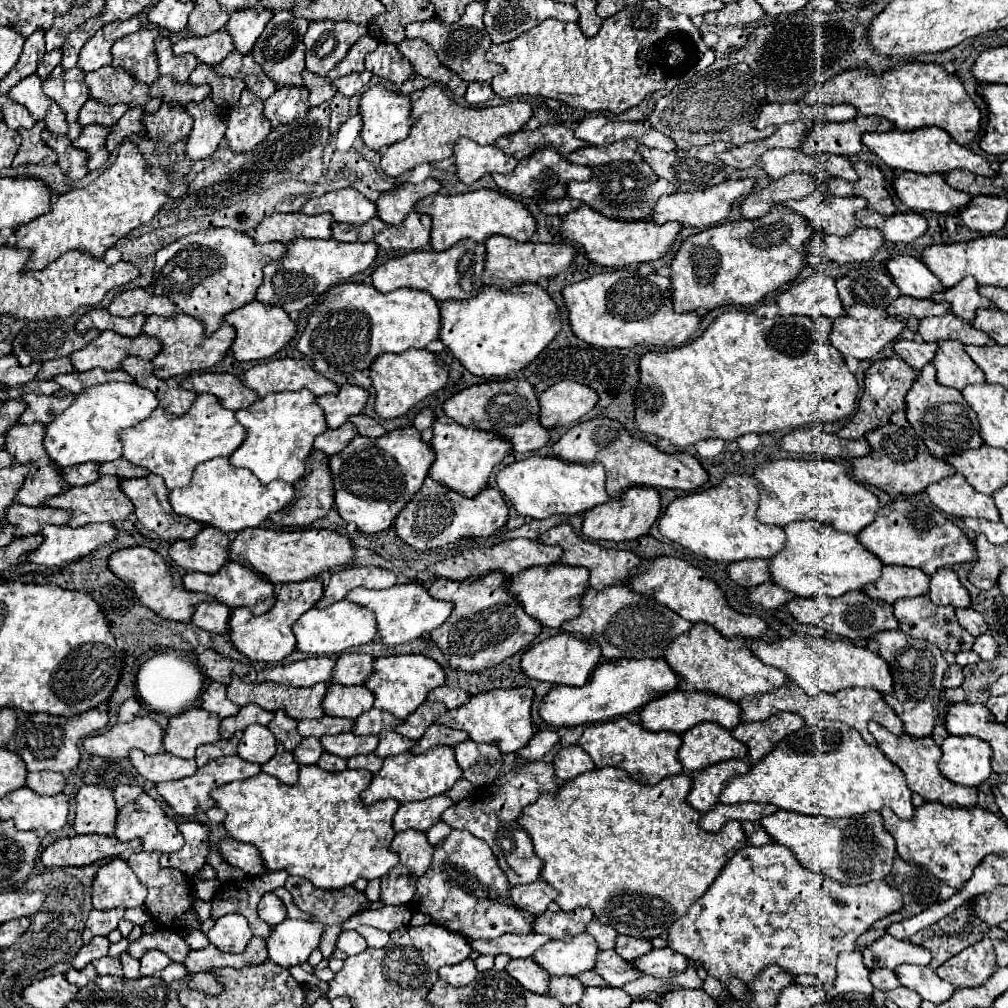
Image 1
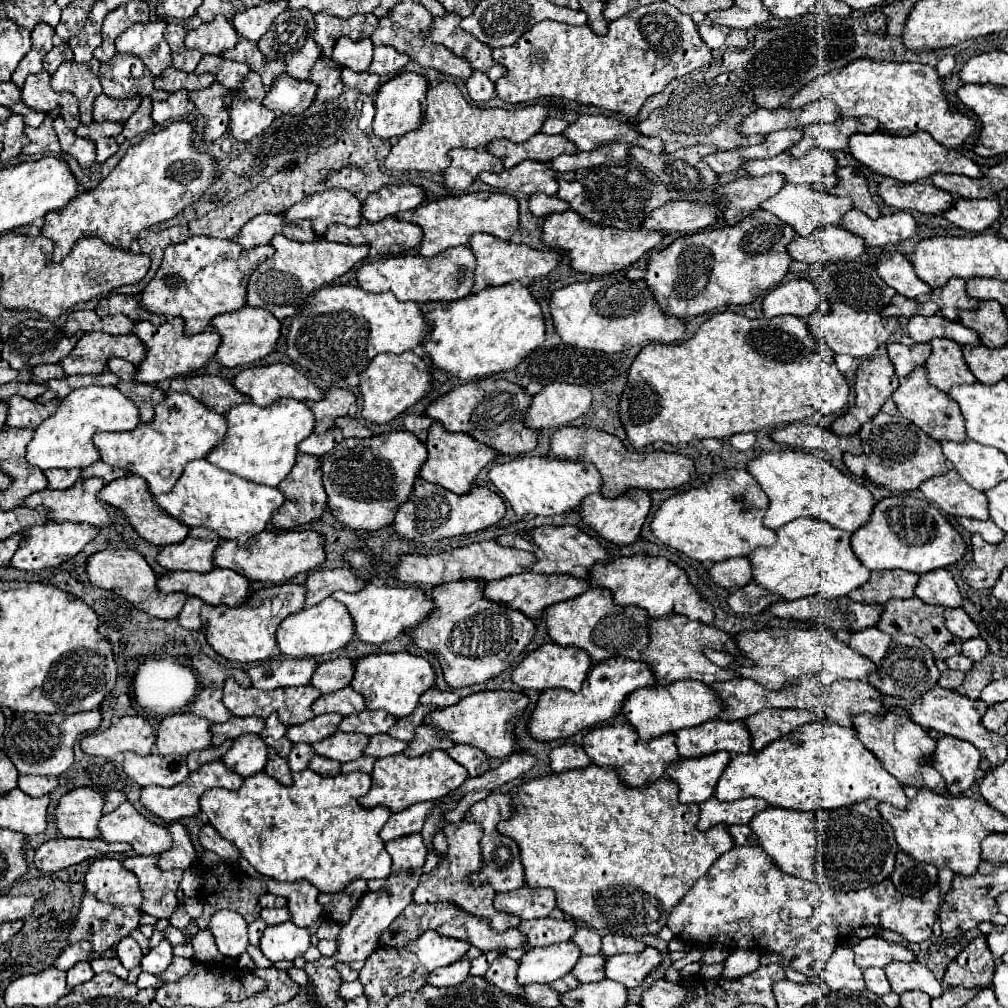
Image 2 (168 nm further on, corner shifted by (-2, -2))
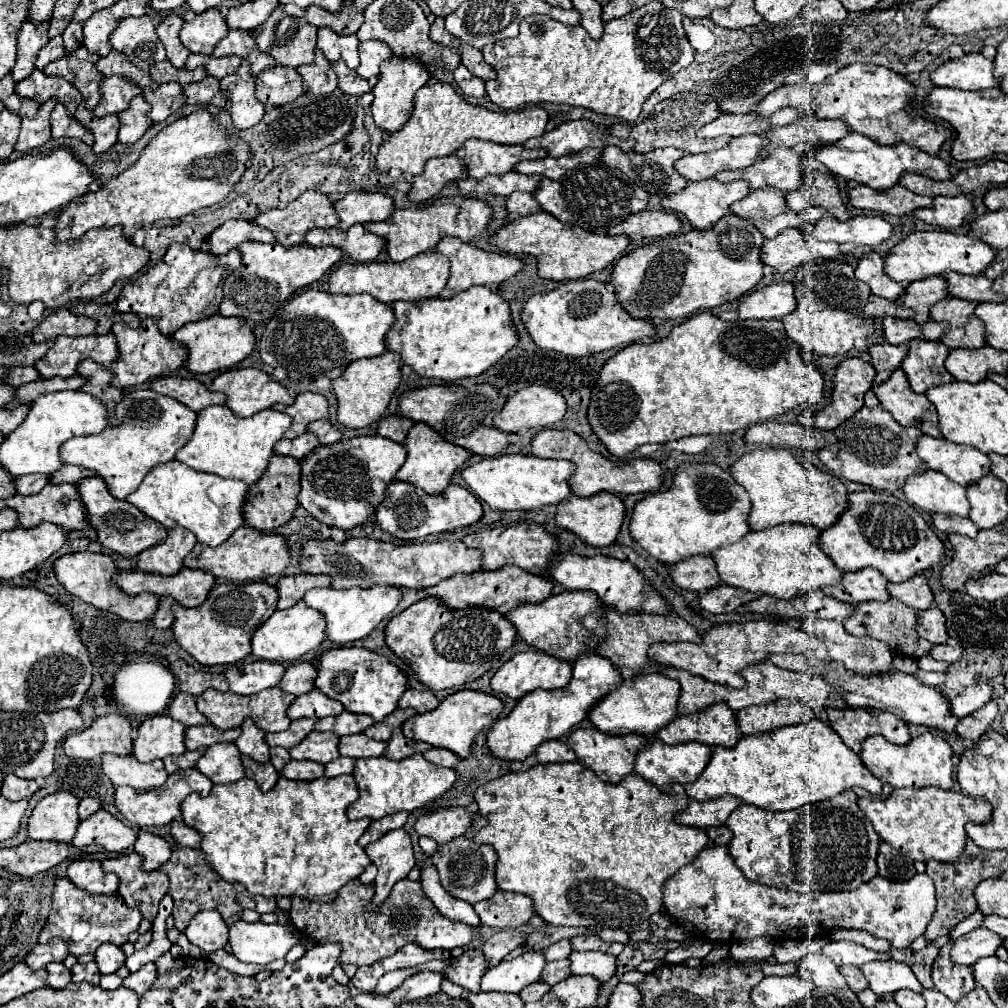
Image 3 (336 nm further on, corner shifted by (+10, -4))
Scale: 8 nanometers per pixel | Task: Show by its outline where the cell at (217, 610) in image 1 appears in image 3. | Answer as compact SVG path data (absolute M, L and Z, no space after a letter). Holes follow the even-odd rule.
M170 596L160 598L160 608L158 608L158 612L154 614L154 618L152 618L152 622L156 624L156 628L172 628L172 624L174 624L172 604L174 604L174 600L172 600Z

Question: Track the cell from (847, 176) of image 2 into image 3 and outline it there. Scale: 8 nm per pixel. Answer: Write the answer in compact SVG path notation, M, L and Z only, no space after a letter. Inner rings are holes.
M814 172L806 182L792 192L786 192L786 202L792 210L806 210L808 206L822 206L838 220L850 220L850 208L842 202L838 182L830 172Z

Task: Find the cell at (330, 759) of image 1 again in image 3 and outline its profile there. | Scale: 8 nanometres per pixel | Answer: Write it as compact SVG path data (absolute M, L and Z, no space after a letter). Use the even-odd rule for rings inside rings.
M290 760L284 766L284 772L280 772L280 776L290 780L316 780L324 776L324 766L310 760Z

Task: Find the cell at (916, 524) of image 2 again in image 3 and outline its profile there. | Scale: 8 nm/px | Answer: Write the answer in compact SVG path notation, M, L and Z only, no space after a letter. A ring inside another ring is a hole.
M850 492L848 508L840 520L822 532L822 548L828 556L844 568L844 572L856 572L862 568L876 568L890 582L904 582L944 558L944 544L920 516L920 512L902 498L888 492Z

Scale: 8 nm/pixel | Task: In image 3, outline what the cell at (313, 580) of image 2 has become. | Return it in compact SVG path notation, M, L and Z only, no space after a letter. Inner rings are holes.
M296 574L296 576L284 576L280 578L280 582L276 584L280 600L278 600L278 608L286 610L290 606L294 606L296 602L300 602L304 598L304 594L312 588L320 588L332 586L332 578L330 576L314 576L314 574Z

